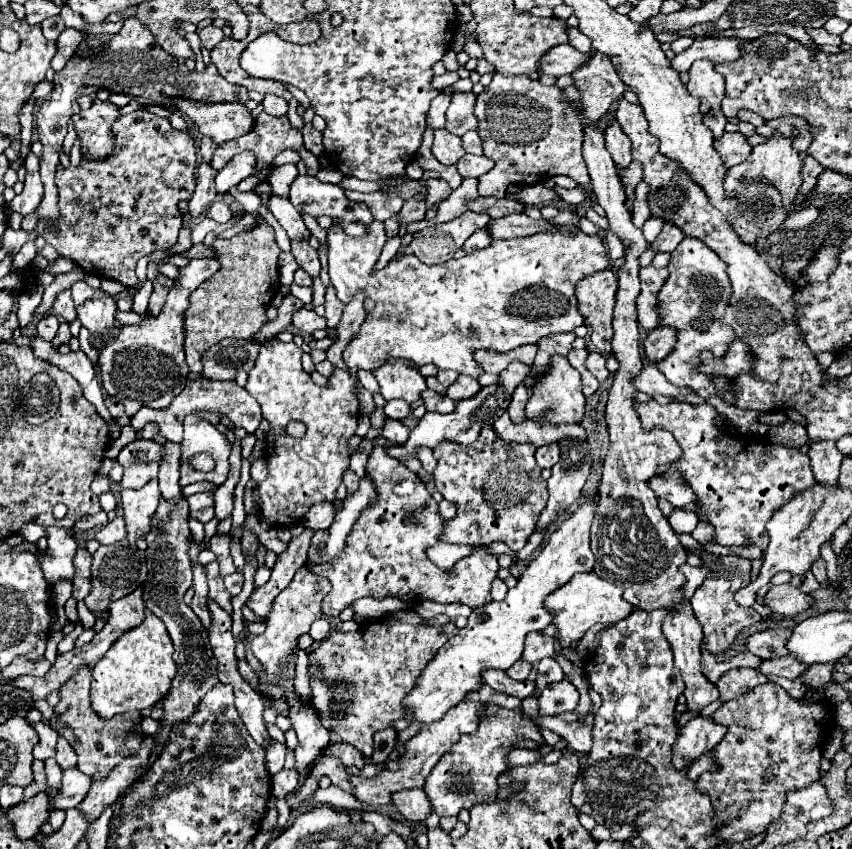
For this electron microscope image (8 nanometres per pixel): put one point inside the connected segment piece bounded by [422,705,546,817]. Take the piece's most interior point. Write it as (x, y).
(466, 775)

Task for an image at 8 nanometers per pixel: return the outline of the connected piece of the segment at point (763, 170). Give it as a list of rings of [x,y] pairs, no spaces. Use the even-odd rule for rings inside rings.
[[[794,129],[792,131],[792,137],[786,137],[782,135],[780,131],[774,131],[766,143],[760,143],[752,149],[748,161],[732,167],[724,179],[724,189],[730,197],[736,197],[734,189],[740,185],[740,179],[752,179],[752,177],[768,177],[768,181],[778,189],[782,191],[782,197],[784,197],[784,207],[790,207],[796,193],[798,193],[798,187],[802,185],[802,177],[800,177],[800,171],[802,171],[802,155],[792,147],[792,139],[798,137],[798,131]]]

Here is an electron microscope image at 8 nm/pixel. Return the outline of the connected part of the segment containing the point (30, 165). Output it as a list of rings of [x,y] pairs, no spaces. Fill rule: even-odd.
[[[28,153],[24,191],[12,199],[10,207],[12,211],[25,216],[40,205],[40,197],[42,197],[42,181],[40,181],[40,171],[38,171],[38,157],[34,153]]]

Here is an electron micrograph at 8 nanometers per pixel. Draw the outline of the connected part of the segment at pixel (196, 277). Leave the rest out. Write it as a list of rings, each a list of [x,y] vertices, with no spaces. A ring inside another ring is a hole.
[[[192,259],[190,265],[180,269],[160,315],[146,315],[136,325],[124,325],[118,335],[100,349],[98,365],[104,391],[124,405],[128,417],[134,417],[140,407],[166,409],[184,389],[184,381],[190,373],[184,359],[184,313],[188,309],[188,297],[218,269],[220,263],[216,259]]]

